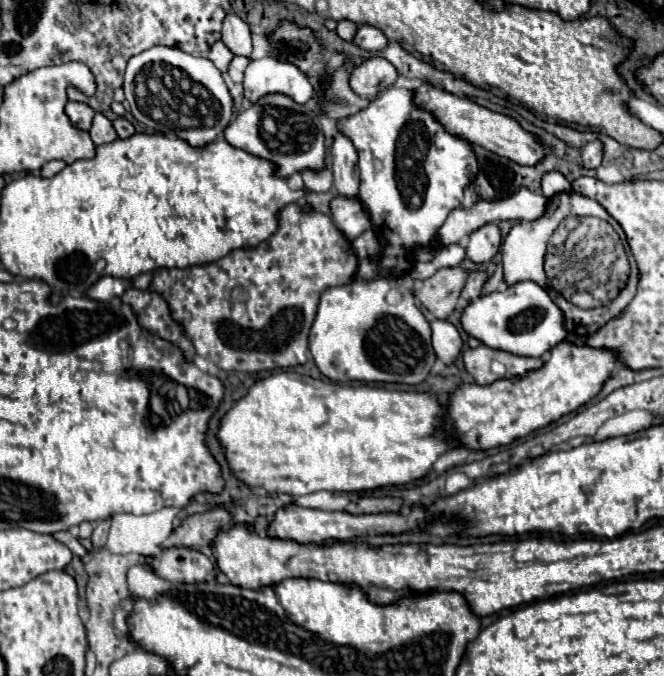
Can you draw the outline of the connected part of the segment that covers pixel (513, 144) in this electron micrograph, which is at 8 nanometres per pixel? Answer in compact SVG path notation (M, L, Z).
M422 84L420 88L414 88L412 102L416 102L416 106L420 106L422 110L428 110L436 118L436 122L440 122L444 126L444 130L448 134L464 138L466 142L478 144L486 150L492 150L494 154L500 154L508 160L514 160L524 166L534 166L544 156L542 146L536 142L536 138L532 134L528 134L526 130L522 130L522 126L514 118L492 112L488 108L482 108L468 98L458 98L458 96L442 92L430 84Z

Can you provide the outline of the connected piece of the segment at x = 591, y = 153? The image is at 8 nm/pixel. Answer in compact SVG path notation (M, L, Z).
M596 140L596 142L590 142L586 144L582 150L580 150L580 166L584 166L586 170L596 170L602 162L602 144Z

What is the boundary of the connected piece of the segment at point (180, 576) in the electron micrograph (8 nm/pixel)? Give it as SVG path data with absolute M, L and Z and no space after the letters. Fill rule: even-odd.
M168 548L162 556L148 558L152 570L168 582L212 582L216 562L198 550Z

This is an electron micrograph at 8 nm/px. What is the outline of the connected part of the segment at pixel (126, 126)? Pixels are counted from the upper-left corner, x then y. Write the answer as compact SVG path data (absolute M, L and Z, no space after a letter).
M118 118L118 120L114 120L112 124L114 124L116 132L118 132L118 138L122 138L122 140L126 140L126 138L130 138L130 136L134 136L134 134L136 134L134 126L132 126L126 118Z

